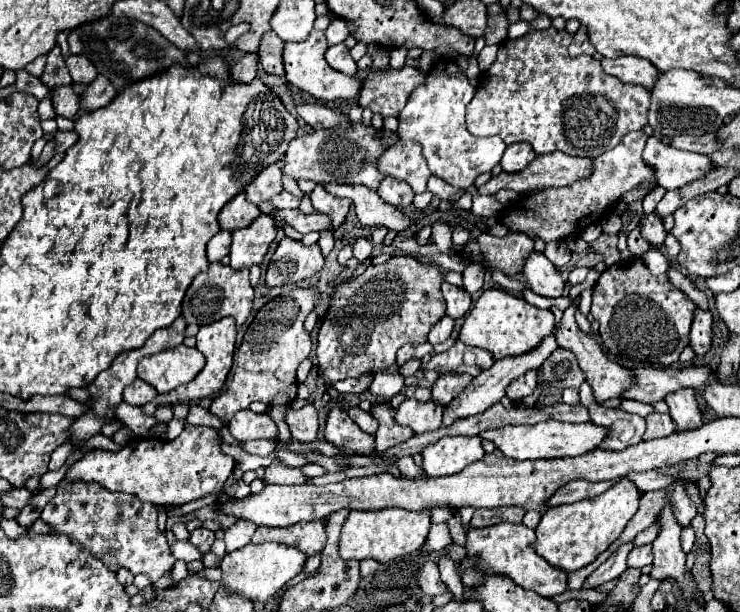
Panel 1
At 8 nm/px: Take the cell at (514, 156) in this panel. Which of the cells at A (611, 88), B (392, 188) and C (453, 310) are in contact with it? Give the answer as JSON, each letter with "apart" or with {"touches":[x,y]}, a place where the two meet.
{"A":{"touches":[528,144]},"B":"apart","C":"apart"}

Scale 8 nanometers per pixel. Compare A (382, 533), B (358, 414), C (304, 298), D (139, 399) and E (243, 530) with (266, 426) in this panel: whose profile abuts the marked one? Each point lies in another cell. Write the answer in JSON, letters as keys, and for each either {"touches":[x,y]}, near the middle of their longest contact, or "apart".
{"A":"apart","B":"apart","C":{"touches":[236,413]},"D":"apart","E":"apart"}

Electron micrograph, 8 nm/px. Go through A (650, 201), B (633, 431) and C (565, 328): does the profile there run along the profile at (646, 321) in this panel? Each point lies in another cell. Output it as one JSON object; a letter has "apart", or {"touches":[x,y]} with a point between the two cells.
{"A":"apart","B":"apart","C":{"touches":[611,357]}}

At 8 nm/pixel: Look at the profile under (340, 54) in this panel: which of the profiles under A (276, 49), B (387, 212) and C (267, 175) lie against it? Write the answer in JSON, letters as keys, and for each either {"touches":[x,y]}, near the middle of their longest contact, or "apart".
{"A":"apart","B":"apart","C":"apart"}

